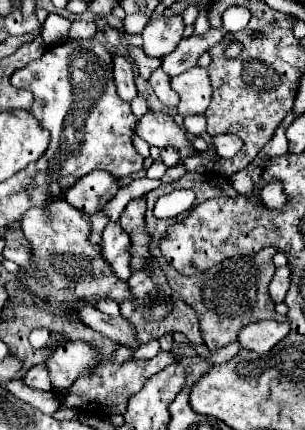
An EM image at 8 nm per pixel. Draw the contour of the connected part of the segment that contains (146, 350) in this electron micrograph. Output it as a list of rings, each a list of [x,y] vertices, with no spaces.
[[[150,341],[146,345],[140,345],[138,351],[134,351],[134,359],[150,359],[150,357],[156,357],[158,351],[160,351],[160,343]]]

